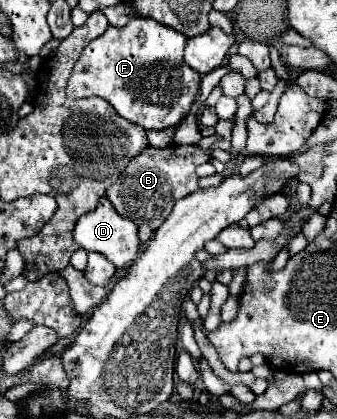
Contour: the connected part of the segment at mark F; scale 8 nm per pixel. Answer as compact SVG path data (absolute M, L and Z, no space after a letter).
M133 18L123 28L109 26L103 36L81 52L67 82L69 98L99 96L107 100L119 116L145 130L165 130L177 126L191 110L199 94L201 76L183 62L187 38L153 18Z

